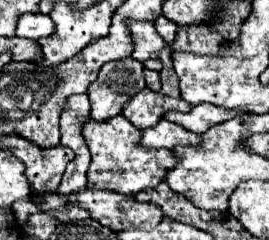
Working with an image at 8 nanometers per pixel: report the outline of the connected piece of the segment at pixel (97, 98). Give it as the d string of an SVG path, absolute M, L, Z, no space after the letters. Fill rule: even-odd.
M134 58L104 64L88 88L92 104L90 118L96 122L108 122L112 116L122 114L124 104L142 92L144 86L144 64Z

